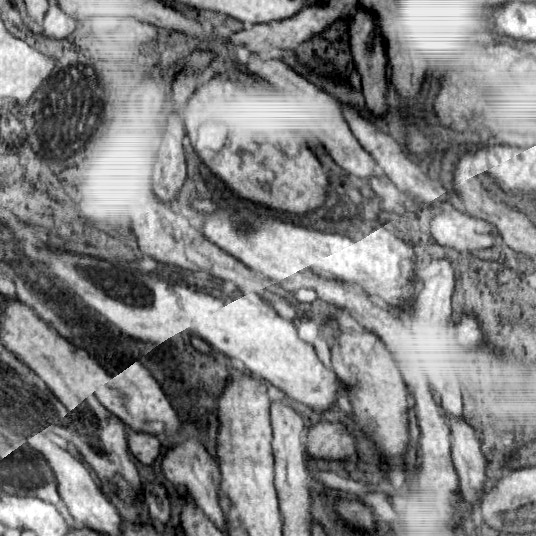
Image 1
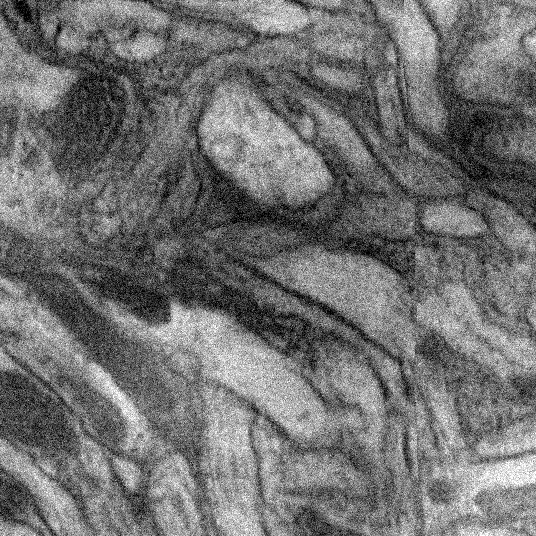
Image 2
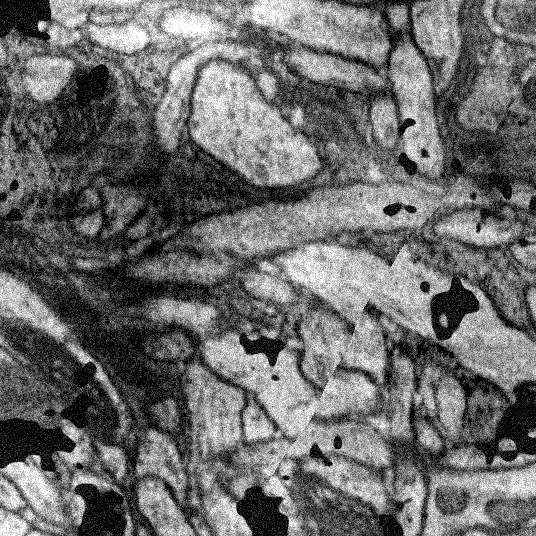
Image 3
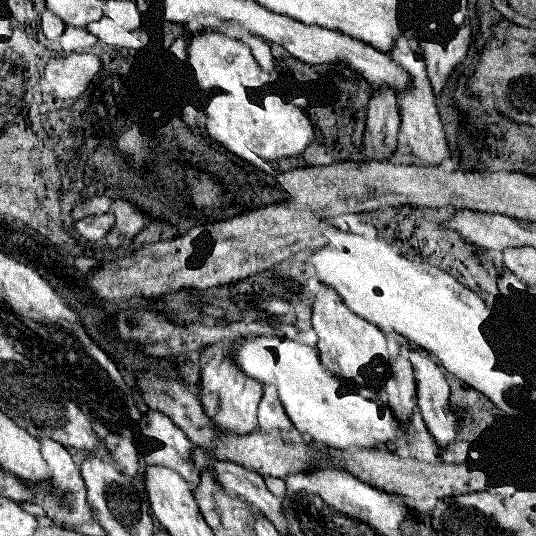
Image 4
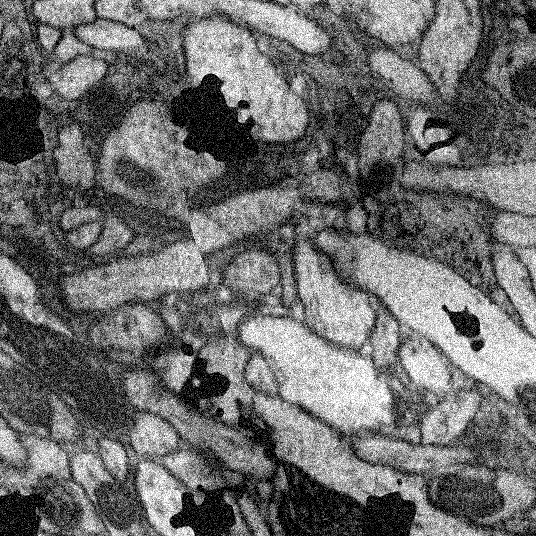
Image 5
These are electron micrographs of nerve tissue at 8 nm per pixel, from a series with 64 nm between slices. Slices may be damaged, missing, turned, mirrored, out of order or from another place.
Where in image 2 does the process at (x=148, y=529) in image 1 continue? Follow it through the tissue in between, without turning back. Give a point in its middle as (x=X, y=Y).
(x=113, y=521)

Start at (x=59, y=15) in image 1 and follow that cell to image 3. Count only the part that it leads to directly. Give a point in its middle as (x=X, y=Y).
(x=58, y=36)

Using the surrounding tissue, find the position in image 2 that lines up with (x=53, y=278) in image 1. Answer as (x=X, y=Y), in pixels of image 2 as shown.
(x=67, y=291)

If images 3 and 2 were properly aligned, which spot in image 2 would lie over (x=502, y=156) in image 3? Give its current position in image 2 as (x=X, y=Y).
(x=494, y=146)

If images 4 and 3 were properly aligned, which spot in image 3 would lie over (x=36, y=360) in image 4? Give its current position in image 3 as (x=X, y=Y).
(x=20, y=361)

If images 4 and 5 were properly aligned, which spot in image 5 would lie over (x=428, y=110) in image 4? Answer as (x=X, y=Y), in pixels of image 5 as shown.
(x=433, y=105)

